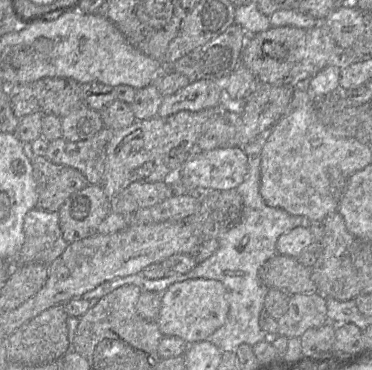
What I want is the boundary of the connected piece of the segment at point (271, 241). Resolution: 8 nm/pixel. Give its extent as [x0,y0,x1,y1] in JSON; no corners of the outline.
[80,137,308,352]

